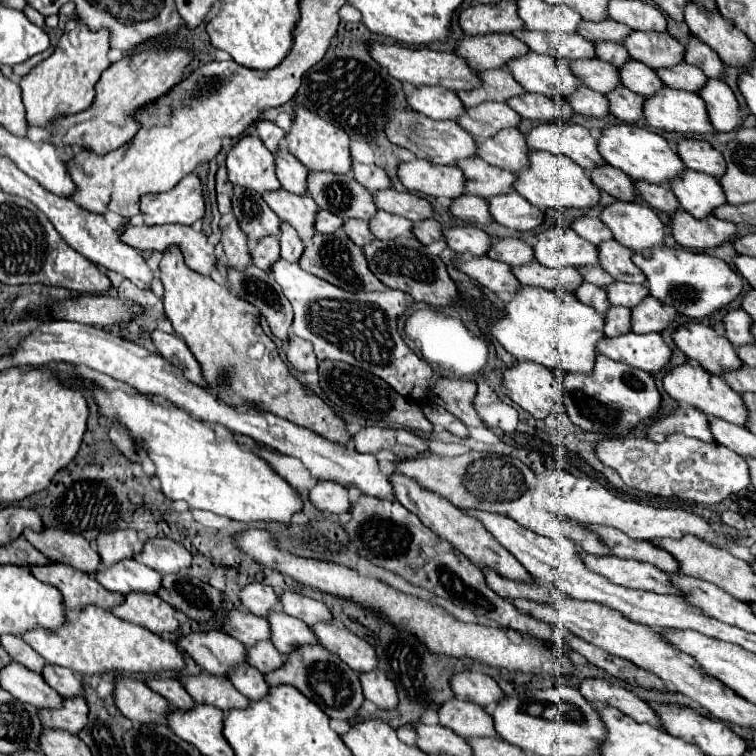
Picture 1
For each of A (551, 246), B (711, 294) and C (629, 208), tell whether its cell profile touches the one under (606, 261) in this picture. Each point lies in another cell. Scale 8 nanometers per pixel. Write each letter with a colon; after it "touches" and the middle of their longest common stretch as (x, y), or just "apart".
A: touches (597, 254)
B: touches (638, 267)
C: touches (622, 244)

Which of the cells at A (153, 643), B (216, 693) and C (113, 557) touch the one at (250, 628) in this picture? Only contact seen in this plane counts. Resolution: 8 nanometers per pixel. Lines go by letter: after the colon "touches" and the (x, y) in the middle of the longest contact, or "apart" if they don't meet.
A: apart
B: apart
C: apart

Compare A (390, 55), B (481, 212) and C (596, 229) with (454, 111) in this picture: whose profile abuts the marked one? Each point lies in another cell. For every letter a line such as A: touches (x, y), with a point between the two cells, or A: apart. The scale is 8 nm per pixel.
A: touches (436, 85)
B: apart
C: apart

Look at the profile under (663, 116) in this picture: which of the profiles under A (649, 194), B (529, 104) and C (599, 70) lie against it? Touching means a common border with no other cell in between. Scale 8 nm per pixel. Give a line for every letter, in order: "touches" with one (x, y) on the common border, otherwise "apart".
A: apart
B: apart
C: apart

